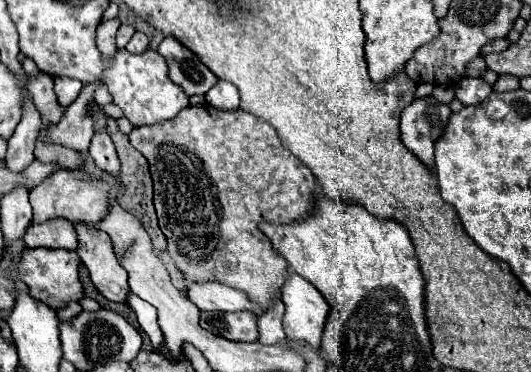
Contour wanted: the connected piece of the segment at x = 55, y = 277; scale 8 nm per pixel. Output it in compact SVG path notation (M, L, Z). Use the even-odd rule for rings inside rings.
M28 249L26 257L22 257L22 265L18 265L18 277L30 285L30 293L38 297L42 303L56 309L58 305L64 305L66 301L80 301L82 299L82 285L78 281L78 263L80 257L76 251L66 249Z

